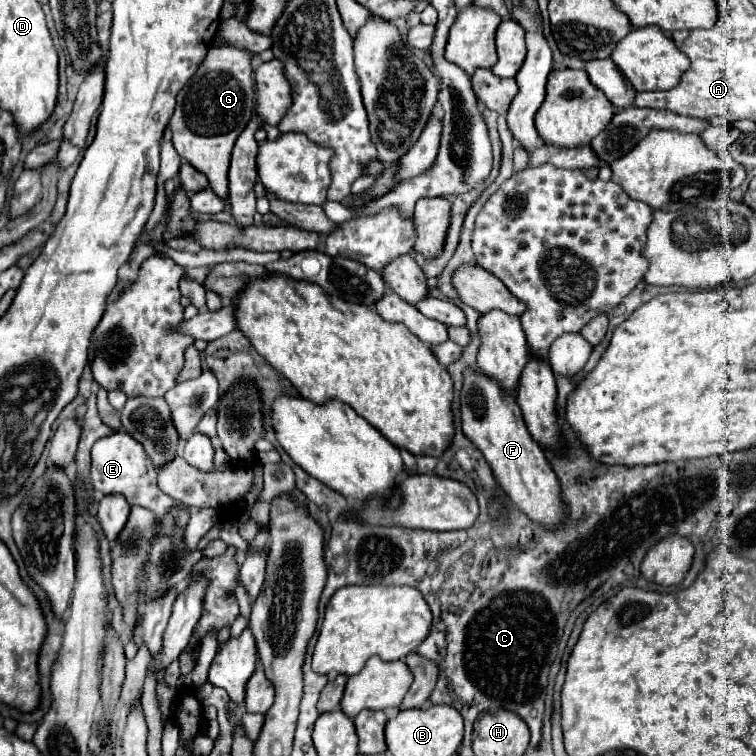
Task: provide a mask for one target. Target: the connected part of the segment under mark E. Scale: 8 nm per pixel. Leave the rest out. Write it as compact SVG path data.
M116 430L114 434L104 436L94 444L92 448L92 486L102 496L122 494L130 506L142 506L156 514L164 514L164 510L170 510L172 506L184 506L168 498L156 486L156 468L150 456L140 446L140 442L136 442L124 430Z

